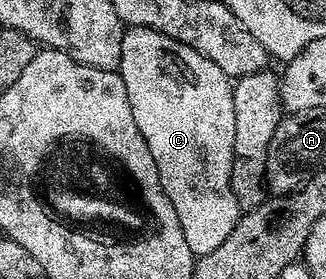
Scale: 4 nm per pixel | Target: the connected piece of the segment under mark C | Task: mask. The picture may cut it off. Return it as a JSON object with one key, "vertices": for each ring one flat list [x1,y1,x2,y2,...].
{"vertices":[[125,28,123,50,119,69,123,86,127,86,127,98,131,102,131,114,139,134,155,158,159,170,159,182,175,206,175,215,179,217,179,226,183,226,183,238,191,246,194,257,211,254,223,246,227,234,235,230,243,210,237,205,235,194,231,190,231,162,235,154,235,102,233,101,234,81,215,62,203,58,191,46,171,38,154,28]]}

